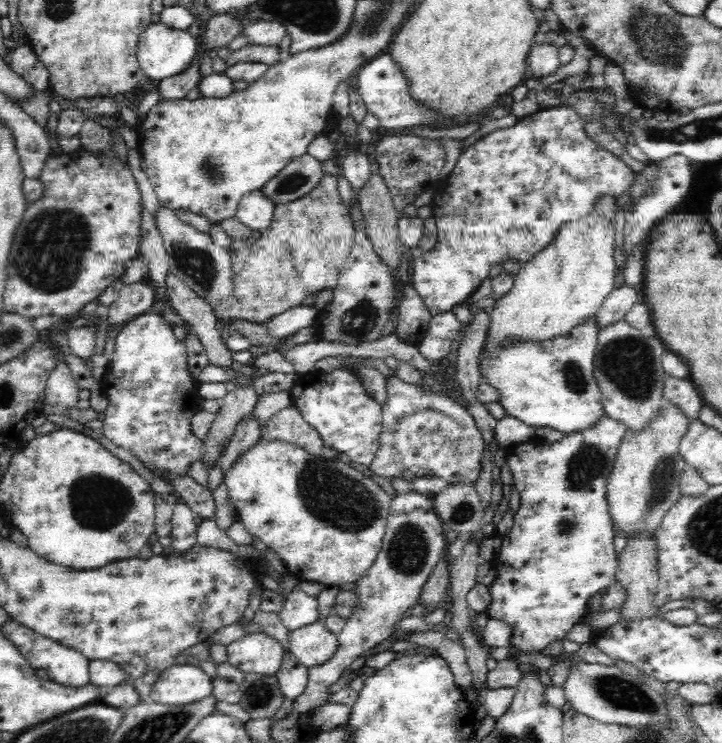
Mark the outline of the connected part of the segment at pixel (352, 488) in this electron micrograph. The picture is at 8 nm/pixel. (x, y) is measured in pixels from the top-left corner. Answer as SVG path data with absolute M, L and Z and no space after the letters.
M260 441L251 449L246 450L244 454L225 474L223 481L228 489L229 500L237 512L238 520L246 527L246 531L250 535L256 536L268 548L272 548L278 556L284 561L289 574L299 576L300 582L309 581L321 584L326 587L340 586L350 582L356 582L362 575L370 570L372 564L376 562L378 553L382 549L385 536L387 522L389 520L389 512L392 497L382 489L372 479L364 475L364 473L350 467L348 461L342 457L334 459L326 459L321 456L310 454L302 447L290 444L284 441Z

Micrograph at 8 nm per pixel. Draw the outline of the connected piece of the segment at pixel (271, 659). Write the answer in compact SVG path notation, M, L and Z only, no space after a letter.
M264 632L236 640L227 649L227 661L244 673L276 677L285 659L281 644Z

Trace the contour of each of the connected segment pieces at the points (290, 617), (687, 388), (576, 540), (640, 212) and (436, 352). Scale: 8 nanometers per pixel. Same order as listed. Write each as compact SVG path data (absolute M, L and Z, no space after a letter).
M299 583L294 585L286 601L280 603L280 624L289 634L318 620L317 597L306 595Z
M666 377L662 396L674 403L689 420L696 419L696 414L704 403L698 389L689 378Z
M604 415L594 426L570 433L557 442L538 439L513 445L506 452L513 484L520 496L520 509L514 515L514 527L503 538L500 560L506 562L500 570L500 580L490 588L488 617L507 622L512 626L511 647L523 654L536 654L555 641L564 639L574 624L582 622L586 601L602 588L614 583L617 556L614 551L613 520L609 515L604 486L626 427Z
M676 154L666 158L660 164L660 172L655 181L652 182L651 189L646 196L642 197L634 206L631 214L626 214L625 226L623 229L623 244L625 260L627 256L642 242L652 231L652 226L680 207L682 198L689 192L690 185L693 184L694 174L690 171L689 161L682 154Z
M452 311L434 315L417 349L428 360L440 360L451 351L460 330L460 322Z

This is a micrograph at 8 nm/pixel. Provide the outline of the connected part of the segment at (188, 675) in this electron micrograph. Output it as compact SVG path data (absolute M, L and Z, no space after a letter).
M176 664L158 675L150 700L166 706L198 702L212 694L213 679L200 667Z

